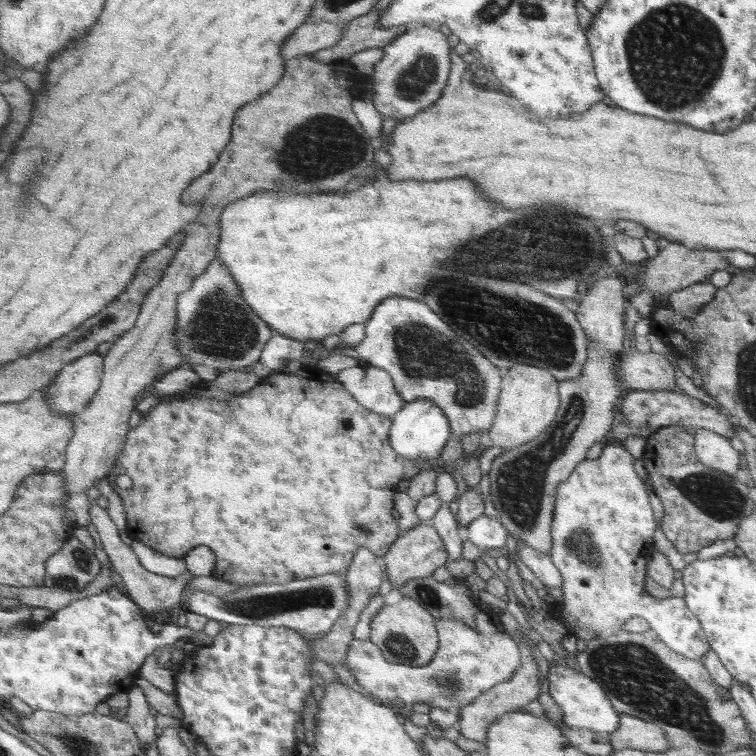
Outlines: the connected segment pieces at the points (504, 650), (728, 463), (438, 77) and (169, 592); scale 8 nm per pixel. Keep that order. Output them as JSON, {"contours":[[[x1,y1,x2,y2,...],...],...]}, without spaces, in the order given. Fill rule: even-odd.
{"contours":[[[480,610,473,625,460,619,437,620,441,648,431,663,420,667,388,664,377,644,354,638,347,648,345,667,378,703,392,702,409,708,416,702,425,702,442,710,462,709,492,687,510,680,521,668,521,652,504,627,498,628,498,619,498,614,491,612,488,616,486,610]],[[704,429,696,430,695,434,697,454,702,464,729,476,744,474,743,455,732,448,728,437]],[[413,25,406,34,384,47,384,56,374,65,371,79,371,97,374,108,383,118,410,119,425,108,432,107,440,98,450,72,450,44,432,25]],[[97,503,91,507,94,520,93,531,101,537,102,543,104,544,102,547,107,551,114,566,124,577,129,596,133,597,149,614,160,614,160,612,164,612,165,610,177,612,182,604,183,589,195,575,186,570,180,576,170,578,148,570,140,562,138,556,136,556,134,548,132,548,129,542,125,541,125,534,118,530,116,522,108,514,108,509,102,508]]]}

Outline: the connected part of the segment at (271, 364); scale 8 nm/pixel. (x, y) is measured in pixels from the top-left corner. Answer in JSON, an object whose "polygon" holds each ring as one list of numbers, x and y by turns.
{"polygon":[[274,332,261,352,260,361,271,369,284,368,287,362,293,358,302,360,303,353,304,342]]}

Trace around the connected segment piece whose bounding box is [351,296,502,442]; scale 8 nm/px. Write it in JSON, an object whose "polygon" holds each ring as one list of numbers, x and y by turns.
{"polygon":[[405,296,392,297,384,300,373,312,372,318,365,323,365,338,351,353,364,362,388,371,392,384,404,402,429,400,437,404,446,414,452,426,457,441,462,441,464,435,472,432,482,432,485,440,486,433,493,427,496,418,498,394,500,394,500,370,489,361,482,352,478,352,478,344,470,344,454,332,454,324,446,320,446,316,438,316,430,304,423,300,412,300]]}

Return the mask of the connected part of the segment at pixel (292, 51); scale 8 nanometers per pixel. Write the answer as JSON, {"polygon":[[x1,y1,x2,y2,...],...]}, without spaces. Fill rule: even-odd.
{"polygon":[[323,20,312,23,304,22,283,41,284,44,280,49,281,57,287,61,334,45,342,38,343,28,346,25,347,23,332,24]]}

